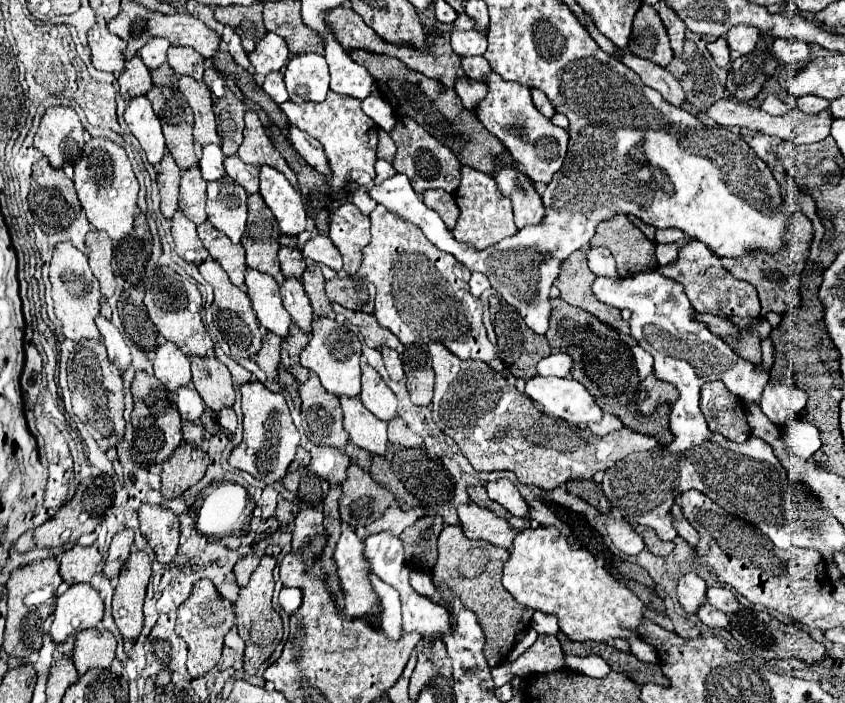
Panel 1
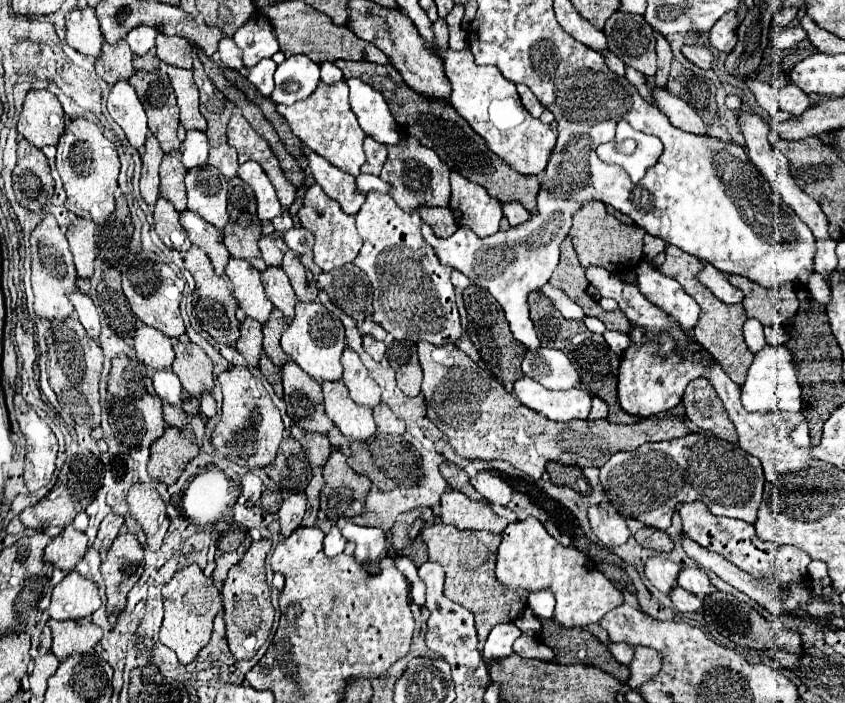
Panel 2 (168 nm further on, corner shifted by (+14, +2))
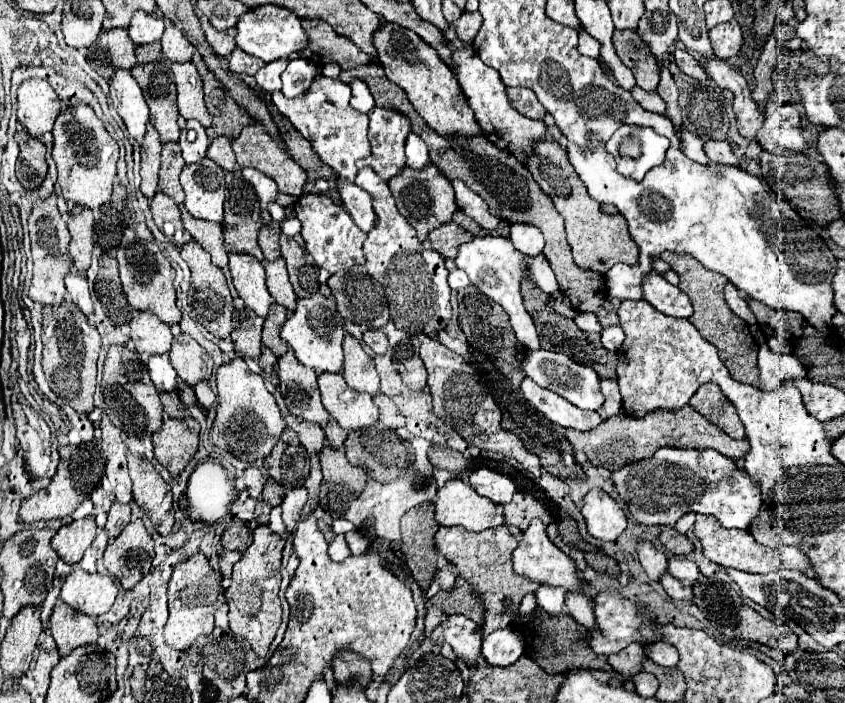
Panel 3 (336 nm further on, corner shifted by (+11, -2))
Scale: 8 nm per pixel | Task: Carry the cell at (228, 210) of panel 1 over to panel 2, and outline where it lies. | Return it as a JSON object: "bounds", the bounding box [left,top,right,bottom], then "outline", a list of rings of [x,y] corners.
{"bounds":[187,164,227,230],"outline":[[[203,164],[187,170],[187,210],[199,214],[215,228],[223,230],[227,216],[227,178],[213,166]]]}

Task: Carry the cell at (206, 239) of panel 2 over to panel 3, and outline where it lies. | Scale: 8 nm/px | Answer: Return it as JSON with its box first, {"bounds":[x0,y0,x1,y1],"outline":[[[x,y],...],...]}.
{"bounds":[182,208,228,268],"outline":[[[182,208],[182,222],[184,222],[184,228],[192,234],[192,238],[198,244],[202,244],[202,248],[212,256],[212,264],[218,268],[226,268],[228,252],[224,248],[222,224],[208,222],[208,220],[196,220],[188,214],[186,208]]]}

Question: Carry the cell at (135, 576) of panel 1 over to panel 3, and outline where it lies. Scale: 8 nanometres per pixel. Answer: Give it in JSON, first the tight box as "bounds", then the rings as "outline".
{"bounds":[104,520,154,590],"outline":[[[136,520],[130,522],[112,544],[108,544],[104,552],[104,566],[118,578],[122,590],[130,590],[150,570],[152,558],[154,542],[142,520]]]}

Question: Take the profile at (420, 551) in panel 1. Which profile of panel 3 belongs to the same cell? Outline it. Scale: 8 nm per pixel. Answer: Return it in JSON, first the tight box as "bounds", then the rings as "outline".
{"bounds":[402,502,438,590],"outline":[[[424,502],[416,508],[410,508],[402,516],[402,554],[412,572],[412,578],[420,584],[422,590],[432,582],[432,572],[436,570],[438,554],[434,550],[434,534],[438,522],[434,520],[434,504]]]}

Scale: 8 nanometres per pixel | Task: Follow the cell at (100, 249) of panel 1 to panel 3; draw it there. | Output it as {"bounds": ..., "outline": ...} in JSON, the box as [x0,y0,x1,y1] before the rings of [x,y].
{"bounds":[68,210,94,270],"outline":[[[82,210],[68,218],[68,230],[72,234],[72,242],[68,246],[74,266],[78,270],[90,268],[90,256],[94,246],[94,216],[90,210]]]}

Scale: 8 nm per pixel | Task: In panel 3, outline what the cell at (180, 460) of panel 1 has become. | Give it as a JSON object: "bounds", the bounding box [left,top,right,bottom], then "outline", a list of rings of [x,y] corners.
{"bounds":[152,420,200,478],"outline":[[[164,420],[162,428],[152,436],[154,458],[176,478],[198,450],[200,426],[196,420]]]}

